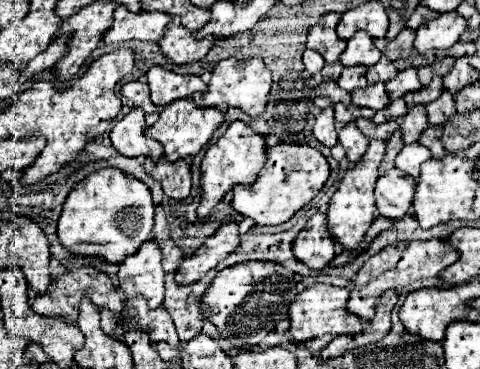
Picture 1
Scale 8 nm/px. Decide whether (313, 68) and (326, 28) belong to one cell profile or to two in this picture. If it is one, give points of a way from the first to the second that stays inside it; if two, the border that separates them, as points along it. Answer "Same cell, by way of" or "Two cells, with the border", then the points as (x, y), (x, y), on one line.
Two cells, with the border (307, 48), (311, 48), (312, 50), (319, 52), (322, 55), (322, 58), (324, 58), (324, 60), (327, 63)

